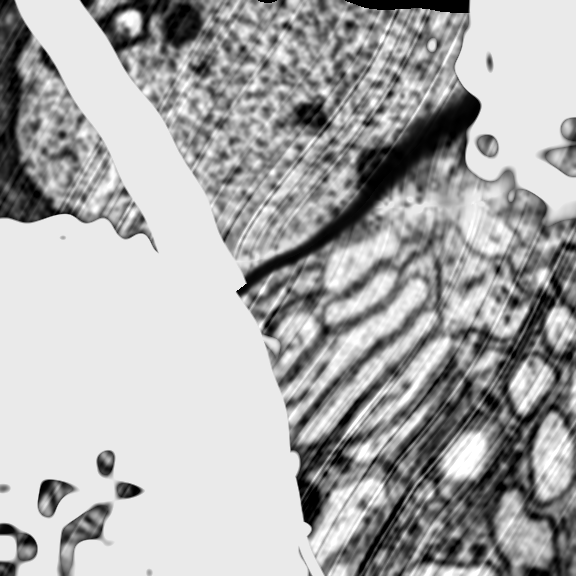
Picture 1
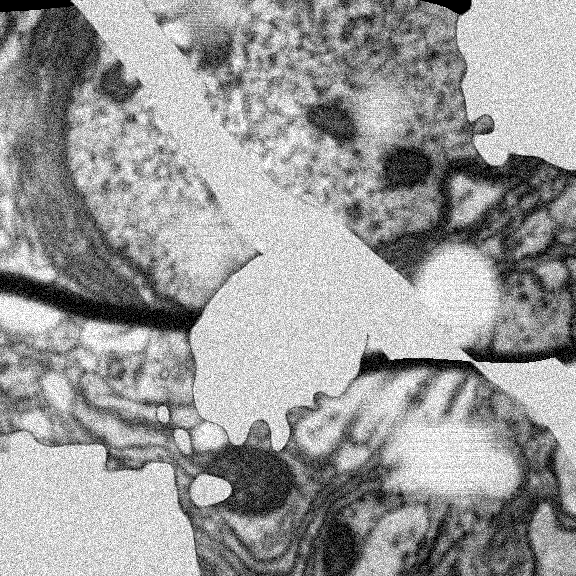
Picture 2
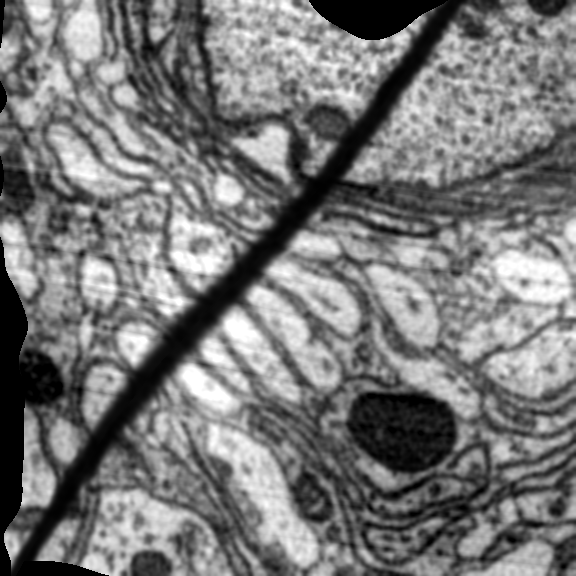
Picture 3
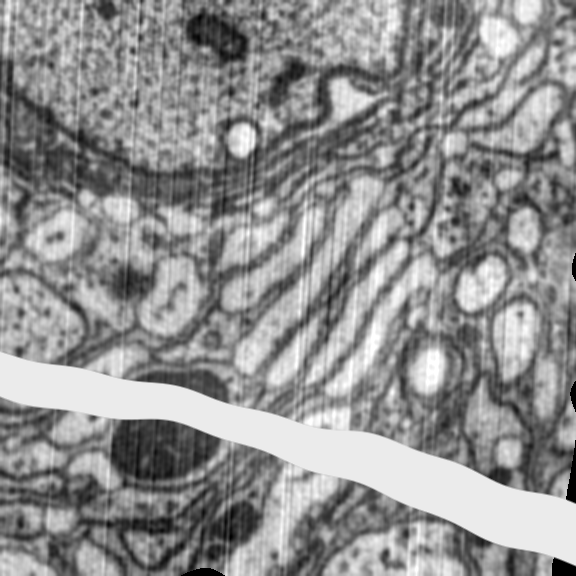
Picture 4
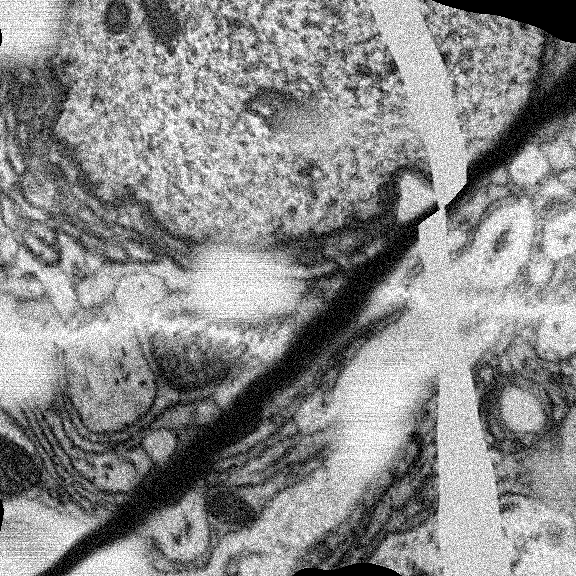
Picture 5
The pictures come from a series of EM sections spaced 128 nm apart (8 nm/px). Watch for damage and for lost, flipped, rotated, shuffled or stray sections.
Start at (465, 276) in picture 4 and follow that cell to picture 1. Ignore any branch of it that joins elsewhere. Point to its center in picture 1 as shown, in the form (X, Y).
(535, 379)

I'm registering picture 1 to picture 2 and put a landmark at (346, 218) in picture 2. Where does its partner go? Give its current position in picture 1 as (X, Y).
(310, 207)

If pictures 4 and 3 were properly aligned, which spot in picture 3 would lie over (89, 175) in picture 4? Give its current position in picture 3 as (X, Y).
(494, 210)

